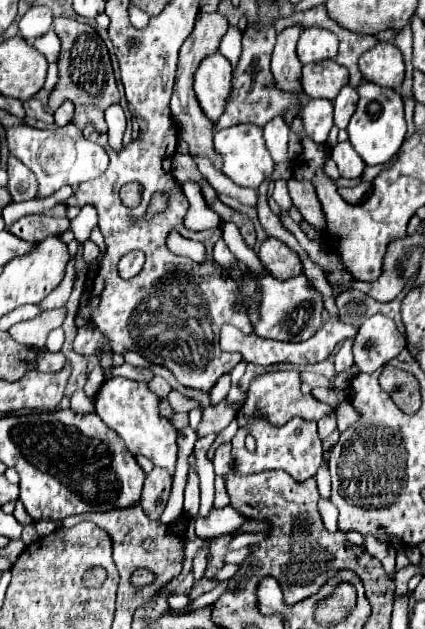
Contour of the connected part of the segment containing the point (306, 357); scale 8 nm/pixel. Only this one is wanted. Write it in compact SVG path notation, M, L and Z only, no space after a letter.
M329 319L327 323L323 323L323 327L311 339L307 339L303 343L279 343L279 341L259 339L257 335L245 335L241 329L237 329L233 325L223 325L221 327L219 345L221 345L223 351L237 351L237 353L241 353L247 363L255 363L255 365L263 365L263 367L271 367L271 365L277 365L277 363L307 365L307 363L325 361L331 355L331 351L335 349L337 343L341 343L348 337L355 337L357 331L358 329L353 326L345 325L341 321L335 321L335 319Z

